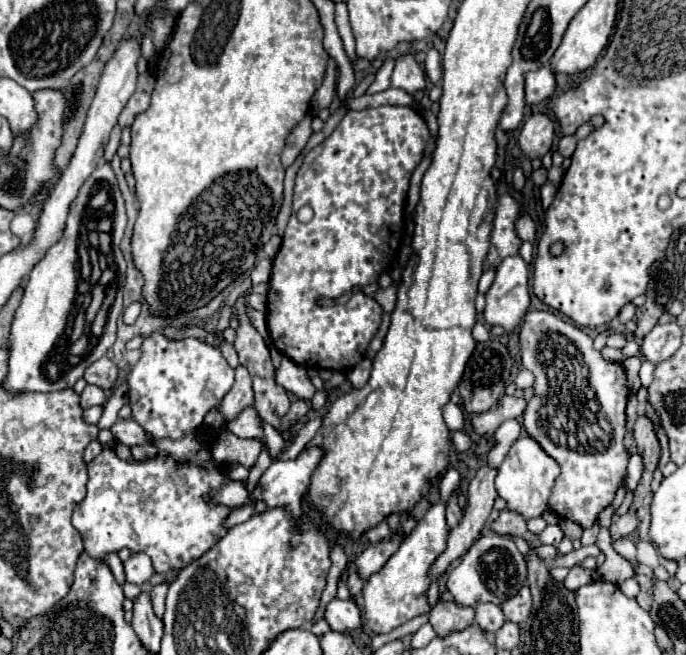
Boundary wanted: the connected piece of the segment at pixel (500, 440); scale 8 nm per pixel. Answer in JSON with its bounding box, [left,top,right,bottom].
[489,420,523,466]

